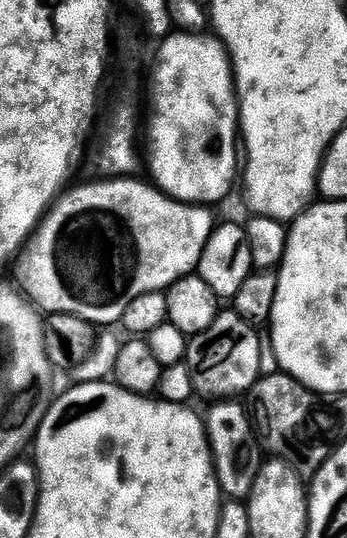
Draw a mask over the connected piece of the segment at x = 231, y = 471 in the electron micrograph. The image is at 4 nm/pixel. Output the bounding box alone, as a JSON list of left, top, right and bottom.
[206,399,262,501]

